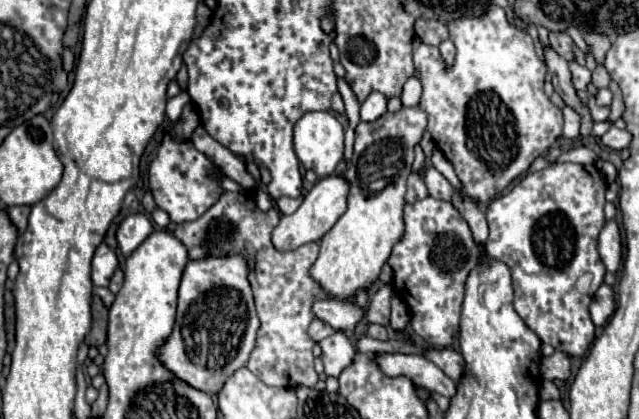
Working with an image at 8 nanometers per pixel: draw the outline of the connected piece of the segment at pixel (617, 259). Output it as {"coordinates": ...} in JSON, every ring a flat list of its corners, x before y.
{"coordinates":[[609,220,603,230,599,232,599,240,597,240,597,248,599,248,599,256,605,265,606,270,611,274,615,274,621,266,621,254,623,254,623,244,621,244,621,232,615,220]]}

